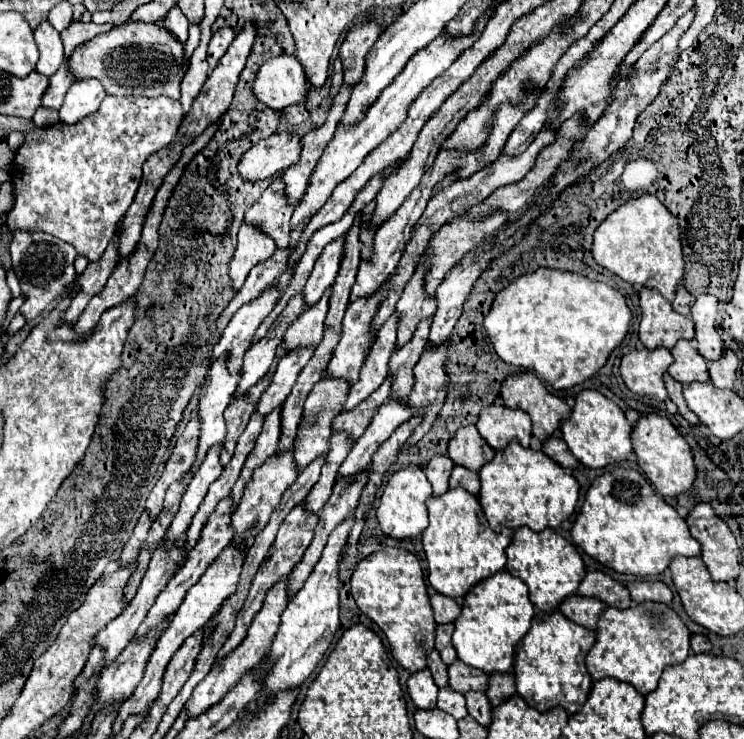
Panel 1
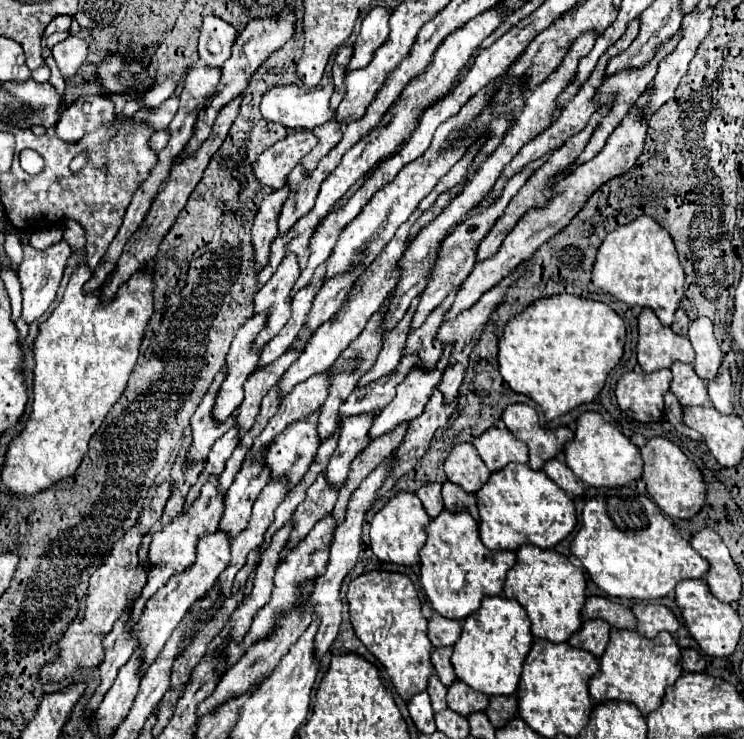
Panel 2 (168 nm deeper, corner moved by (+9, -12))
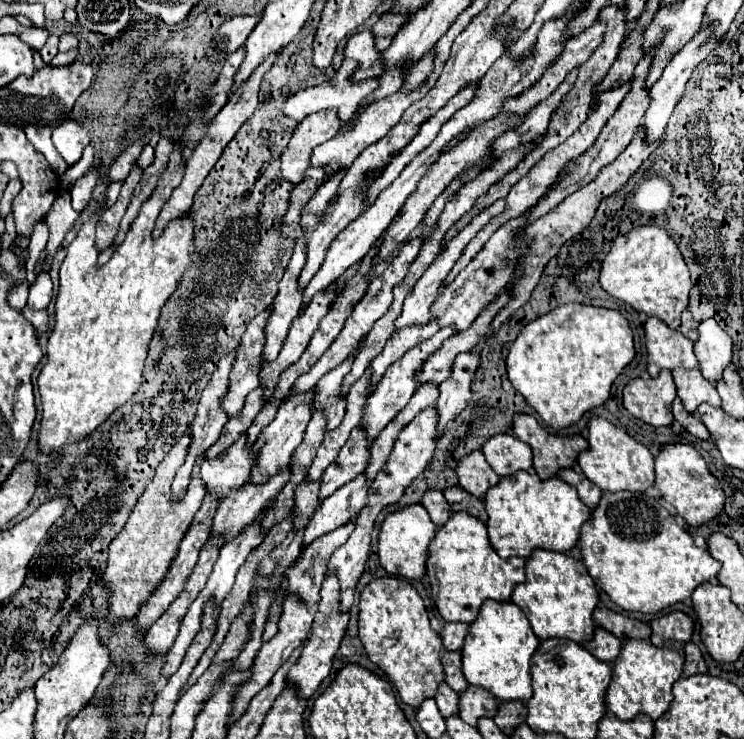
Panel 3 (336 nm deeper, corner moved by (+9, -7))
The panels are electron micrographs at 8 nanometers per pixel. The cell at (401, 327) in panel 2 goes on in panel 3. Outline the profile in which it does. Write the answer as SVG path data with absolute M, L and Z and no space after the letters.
M498 199L498 203L494 203L494 205L490 205L486 211L482 211L482 215L476 215L474 217L474 221L466 227L466 229L462 229L450 243L448 243L448 247L446 247L446 251L444 253L440 253L436 259L434 259L434 263L426 269L426 273L418 279L418 283L414 285L414 289L410 291L410 295L404 299L404 305L402 305L402 313L400 313L400 317L396 319L396 323L394 323L394 333L398 333L400 329L404 329L404 327L408 327L408 325L426 325L428 321L430 321L430 303L434 303L434 299L436 299L436 295L440 293L438 291L438 287L442 285L442 279L448 275L448 271L454 267L454 263L458 261L458 255L462 253L462 247L466 247L466 243L490 221L490 217L494 217L494 215L498 215L498 211L502 211L502 207L504 207L504 203L502 203L502 199Z

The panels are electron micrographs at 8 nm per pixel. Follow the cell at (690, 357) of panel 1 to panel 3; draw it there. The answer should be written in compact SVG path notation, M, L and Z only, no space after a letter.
M678 367L672 373L674 373L678 397L682 399L686 411L694 413L700 403L710 403L714 407L720 407L720 397L718 397L716 387L702 377L698 367L696 369Z

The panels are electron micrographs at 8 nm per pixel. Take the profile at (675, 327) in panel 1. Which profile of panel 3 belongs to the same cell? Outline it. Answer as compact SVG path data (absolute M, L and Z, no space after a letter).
M650 317L644 323L646 333L646 351L648 351L648 373L656 377L662 369L676 369L676 367L698 367L696 355L692 351L694 343L686 339L680 331L672 331L666 323L658 317Z

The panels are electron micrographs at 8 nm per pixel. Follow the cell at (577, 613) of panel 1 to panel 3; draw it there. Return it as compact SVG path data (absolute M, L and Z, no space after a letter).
M596 627L592 639L586 641L584 647L586 647L594 657L598 657L598 659L602 659L602 661L608 659L606 663L610 663L612 659L618 657L620 639L618 639L616 635L612 635L610 631L606 631L606 629L602 629L602 627Z

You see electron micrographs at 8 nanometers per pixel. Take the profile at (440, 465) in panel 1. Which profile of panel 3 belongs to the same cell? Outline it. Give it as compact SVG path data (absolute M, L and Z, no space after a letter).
M428 489L428 491L424 493L424 497L422 497L422 505L426 507L430 519L432 519L438 527L440 527L442 523L446 523L446 519L452 515L450 505L448 505L448 501L446 501L446 497L444 497L442 491Z

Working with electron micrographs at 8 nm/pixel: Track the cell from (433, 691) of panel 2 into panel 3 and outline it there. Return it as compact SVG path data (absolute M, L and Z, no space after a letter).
M446 683L438 685L438 693L434 699L436 699L436 705L438 705L442 717L458 713L458 693L452 691Z

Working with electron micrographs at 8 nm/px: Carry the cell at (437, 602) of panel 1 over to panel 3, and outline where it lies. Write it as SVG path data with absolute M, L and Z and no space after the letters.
M444 623L442 627L442 643L444 643L444 649L462 649L462 643L464 643L464 637L466 637L466 631L468 631L468 625L466 623Z

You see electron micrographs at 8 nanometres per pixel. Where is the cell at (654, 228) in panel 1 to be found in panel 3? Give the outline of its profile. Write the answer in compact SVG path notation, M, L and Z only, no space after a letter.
M658 225L634 227L630 233L618 235L612 241L612 247L610 247L610 251L604 257L602 267L600 267L600 285L612 297L632 305L638 313L646 313L650 317L662 319L670 329L678 329L680 327L680 313L686 309L688 293L690 293L690 287L692 287L690 271L688 271L688 265L682 259L680 249L670 239L670 235L664 229L660 229Z

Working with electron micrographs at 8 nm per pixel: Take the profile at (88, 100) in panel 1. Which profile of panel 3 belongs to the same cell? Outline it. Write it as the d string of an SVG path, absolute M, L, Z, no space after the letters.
M66 119L54 129L52 141L58 153L64 157L64 161L68 165L74 165L80 159L82 149L90 143L90 133L92 129L86 123L78 119Z

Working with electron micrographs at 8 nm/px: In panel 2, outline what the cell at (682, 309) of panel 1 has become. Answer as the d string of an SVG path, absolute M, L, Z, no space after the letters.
M678 308L676 320L674 320L674 324L672 324L672 330L674 330L676 334L680 334L680 336L686 336L686 334L688 334L688 326L690 326L690 318L686 316L686 312L684 312L682 308Z

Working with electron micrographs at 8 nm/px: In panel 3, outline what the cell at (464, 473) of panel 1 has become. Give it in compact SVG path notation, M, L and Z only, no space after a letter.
M448 487L444 489L444 497L448 499L452 511L466 511L474 517L478 517L480 521L486 521L486 511L484 511L484 503L482 499L470 495L468 491L464 491L462 487Z

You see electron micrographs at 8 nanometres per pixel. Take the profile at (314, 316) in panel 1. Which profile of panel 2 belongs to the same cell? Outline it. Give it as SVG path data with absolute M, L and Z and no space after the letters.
M354 268L354 272L346 276L332 276L330 280L326 280L306 318L306 328L316 332L326 320L330 320L330 316L336 316L338 308L342 308L342 300L350 296L350 288L354 286L354 280L358 280L358 276L362 276L364 270L366 268Z

